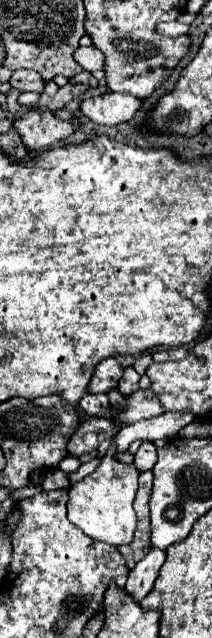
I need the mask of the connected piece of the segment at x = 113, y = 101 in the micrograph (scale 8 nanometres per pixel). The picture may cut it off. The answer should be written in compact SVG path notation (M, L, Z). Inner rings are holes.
M105 92L101 96L83 100L79 108L95 124L117 126L121 122L131 120L135 112L139 110L139 106L141 106L141 100L135 96L119 94L119 92Z

